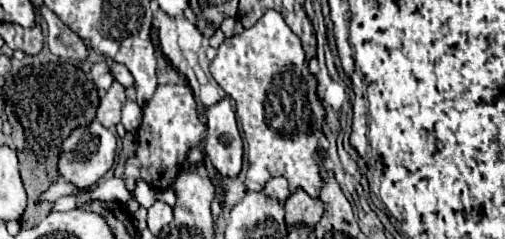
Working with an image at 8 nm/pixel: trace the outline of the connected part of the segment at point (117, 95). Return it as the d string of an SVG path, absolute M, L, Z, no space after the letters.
M114 81L112 87L106 91L106 95L100 99L98 111L96 111L96 119L104 125L104 127L114 127L120 123L120 111L122 105L126 103L126 95L124 95L124 87Z

